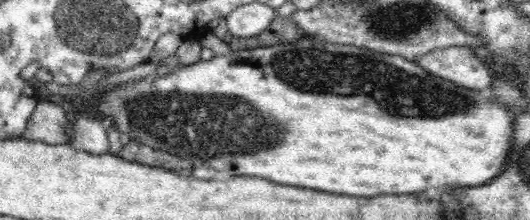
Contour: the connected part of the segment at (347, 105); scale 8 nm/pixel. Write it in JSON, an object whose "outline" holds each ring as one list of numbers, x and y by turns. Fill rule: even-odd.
{"outline":[[304,35,299,37,296,41,293,42,280,42,279,44,274,44,269,47,258,47,250,50,239,50,231,51,227,55,215,55,210,60,200,60,196,63,187,65,186,67,174,70,172,73,167,73,162,76,150,76,145,77,136,81,127,81,120,83,118,85,112,85,110,89,106,89,104,92,104,99,100,99,101,102,98,103,98,107,94,107,94,113,96,117,98,115,105,115,108,119,107,125,116,125,121,135,123,141,130,142,140,142,146,144,156,150,165,151,172,155,176,155,180,158,184,158,196,168,198,172,203,170,206,173,214,174,223,179,230,179,230,177,244,176,248,177,264,177,264,179,272,179,274,183,290,183,290,185,300,185,300,187,310,187,310,189,328,191,334,194,346,194,353,195,358,197,374,197,376,195,384,195,384,193,397,193,398,195,424,192,429,191,431,188,448,190,450,187,472,187,472,185,484,185,488,181,492,181,494,177,498,177,504,167,506,167,506,159,512,151,512,145,514,145,514,126,512,126,512,121,514,121,514,115,507,111,506,108,498,105,498,102,492,102,488,97,480,97,480,93,476,93,474,88,470,89,461,85,458,85,454,82,448,81,444,78,436,77,428,73,424,68,420,67,418,62,412,62,400,55,390,55,384,54,382,52,376,53,376,51,368,51,366,47,352,47,352,45,342,45,330,43,326,40,323,40,320,37]]}

